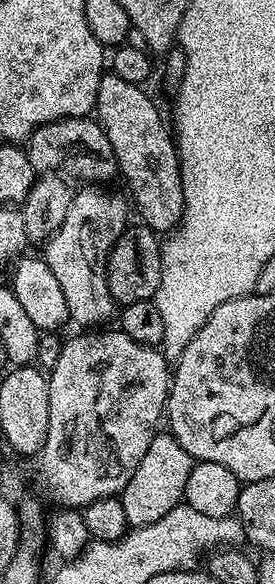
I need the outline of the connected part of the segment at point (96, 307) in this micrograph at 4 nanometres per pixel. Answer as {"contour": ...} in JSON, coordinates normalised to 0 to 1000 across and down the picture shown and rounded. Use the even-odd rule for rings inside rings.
{"contour":[[[371,322],[273,327],[269,342],[247,353],[247,366],[233,366],[218,394],[193,397],[182,409],[164,413],[164,449],[204,473],[204,483],[218,483],[218,497],[247,517],[247,538],[265,553],[385,558],[411,541],[418,546],[422,522],[385,481],[385,443],[415,416],[465,389],[465,342],[433,329],[382,329]]]}

